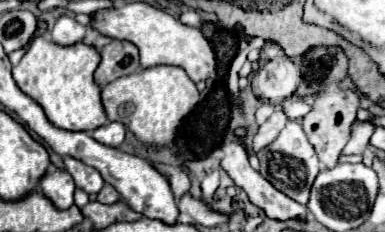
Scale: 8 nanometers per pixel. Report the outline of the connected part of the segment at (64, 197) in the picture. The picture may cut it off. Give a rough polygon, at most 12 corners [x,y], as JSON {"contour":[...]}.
{"contour":[[50,169],[40,191],[56,209],[74,203],[74,181],[68,171]]}

